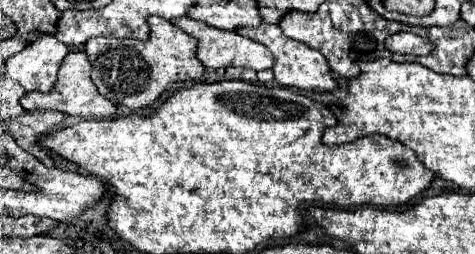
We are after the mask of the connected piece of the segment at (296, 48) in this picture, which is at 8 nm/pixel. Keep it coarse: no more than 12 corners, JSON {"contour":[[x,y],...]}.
{"contour":[[278,25],[238,33],[274,53],[280,85],[334,91],[326,57]]}

